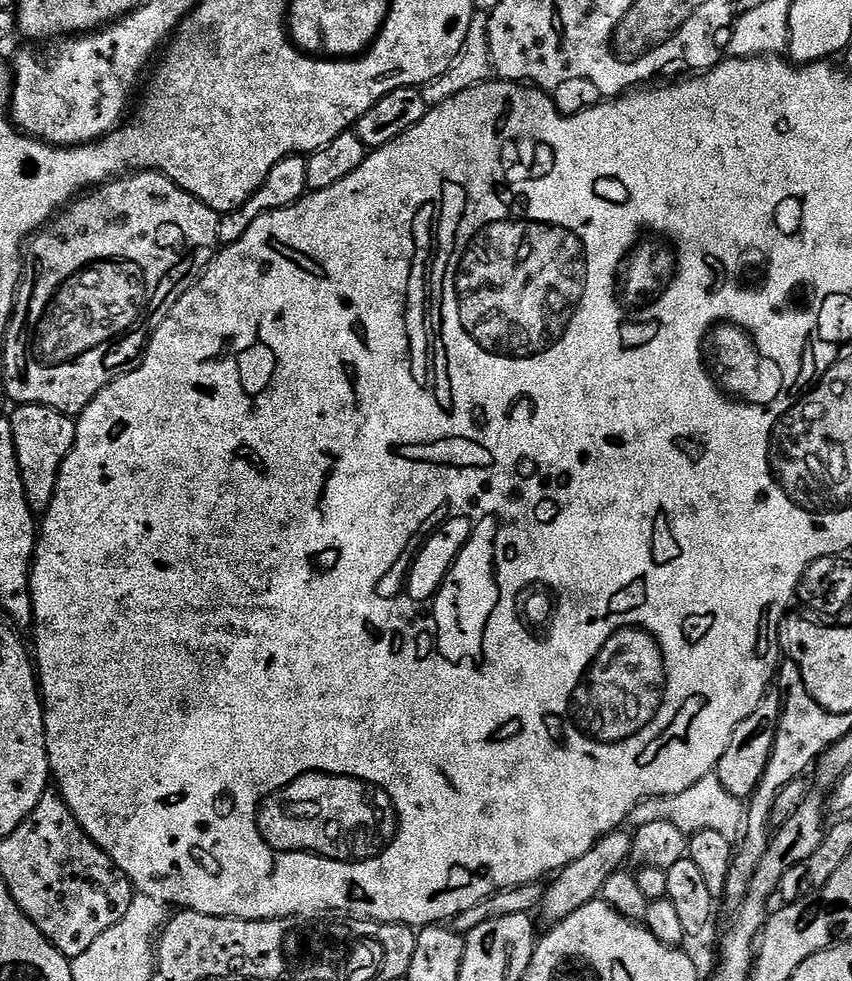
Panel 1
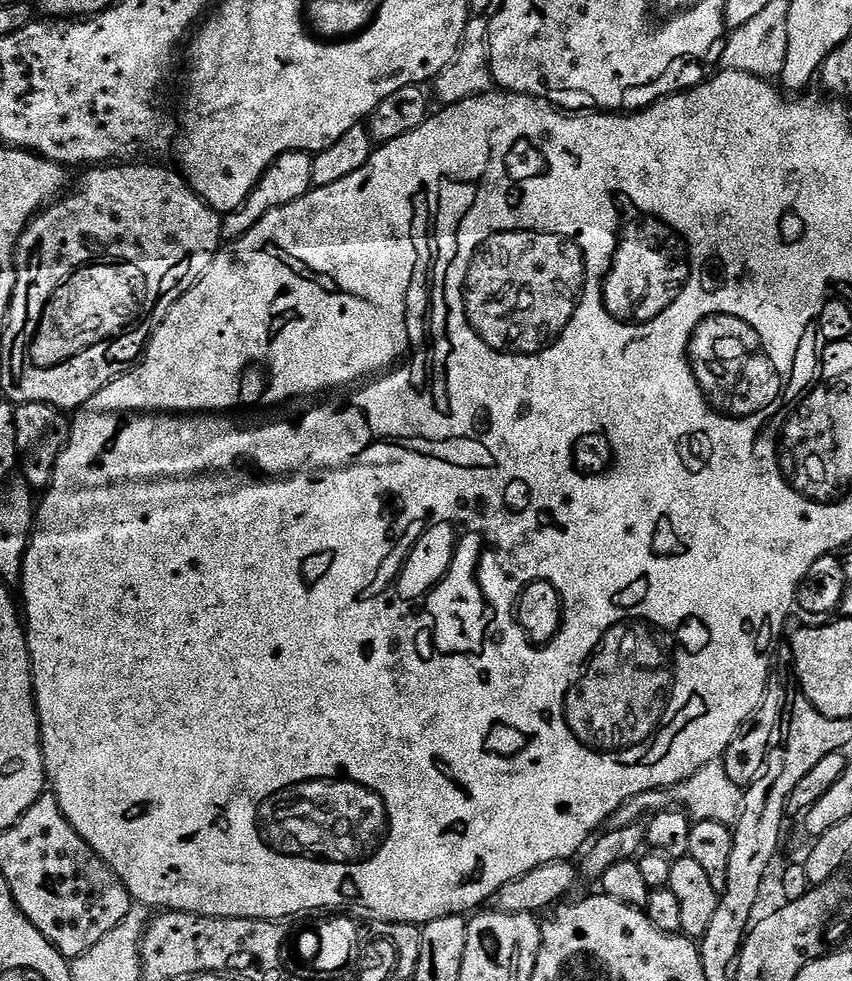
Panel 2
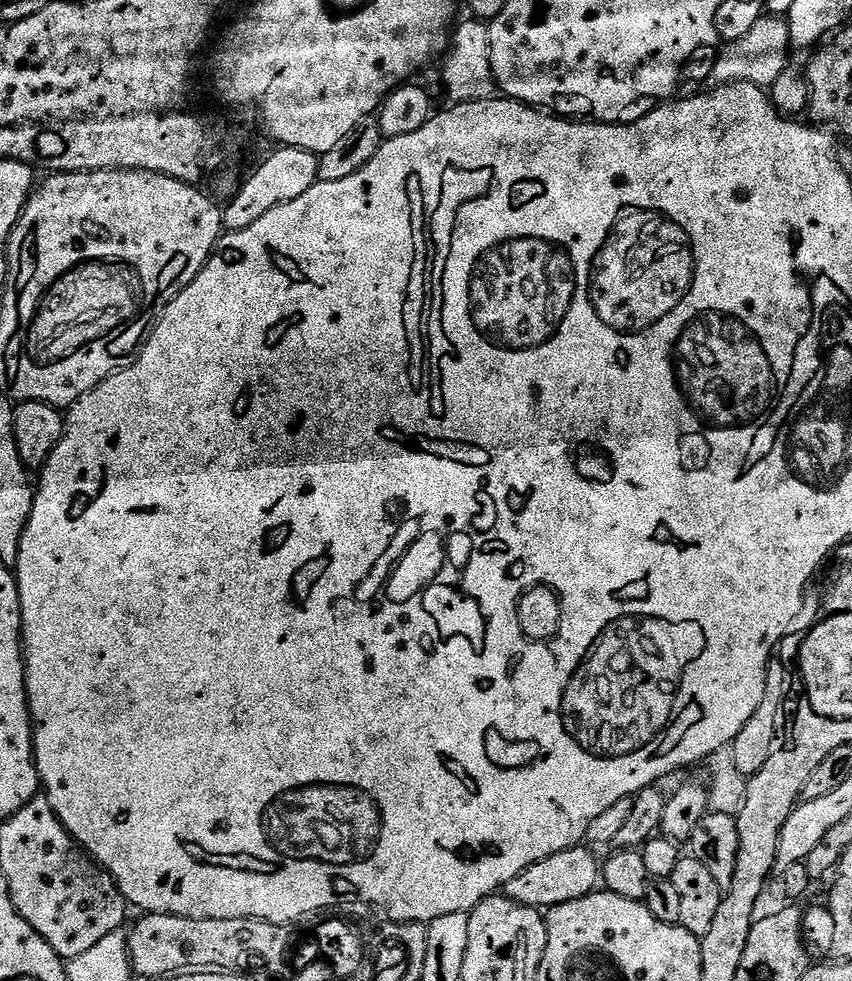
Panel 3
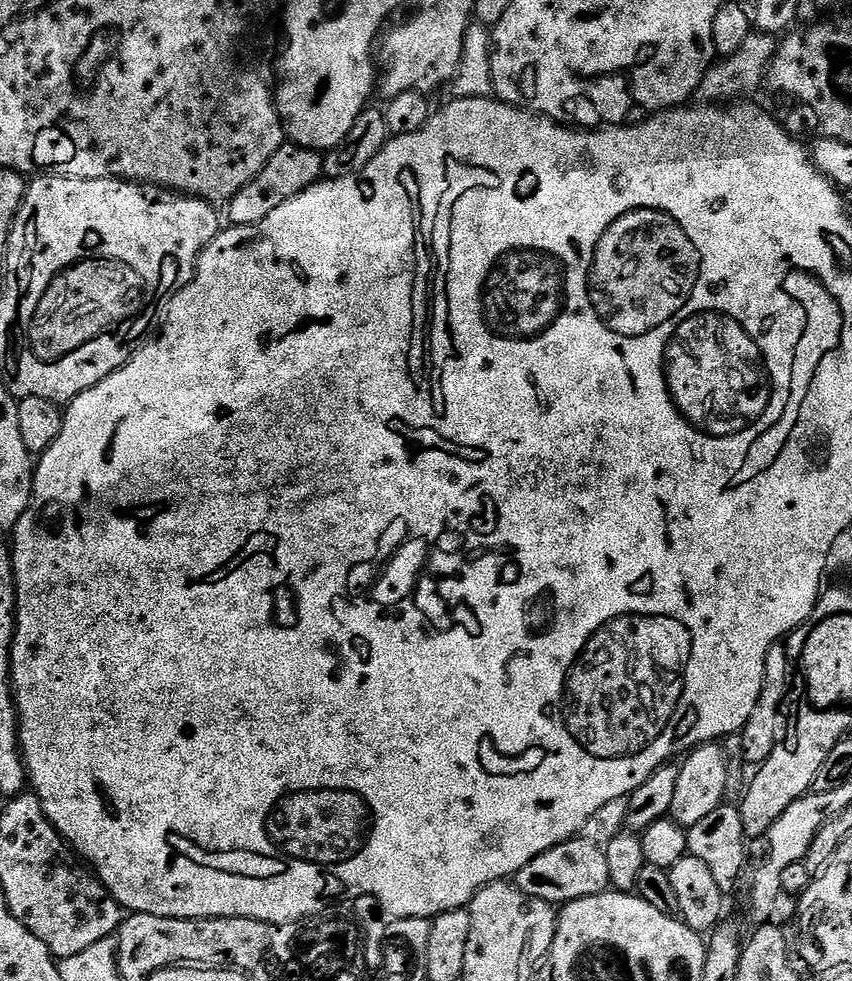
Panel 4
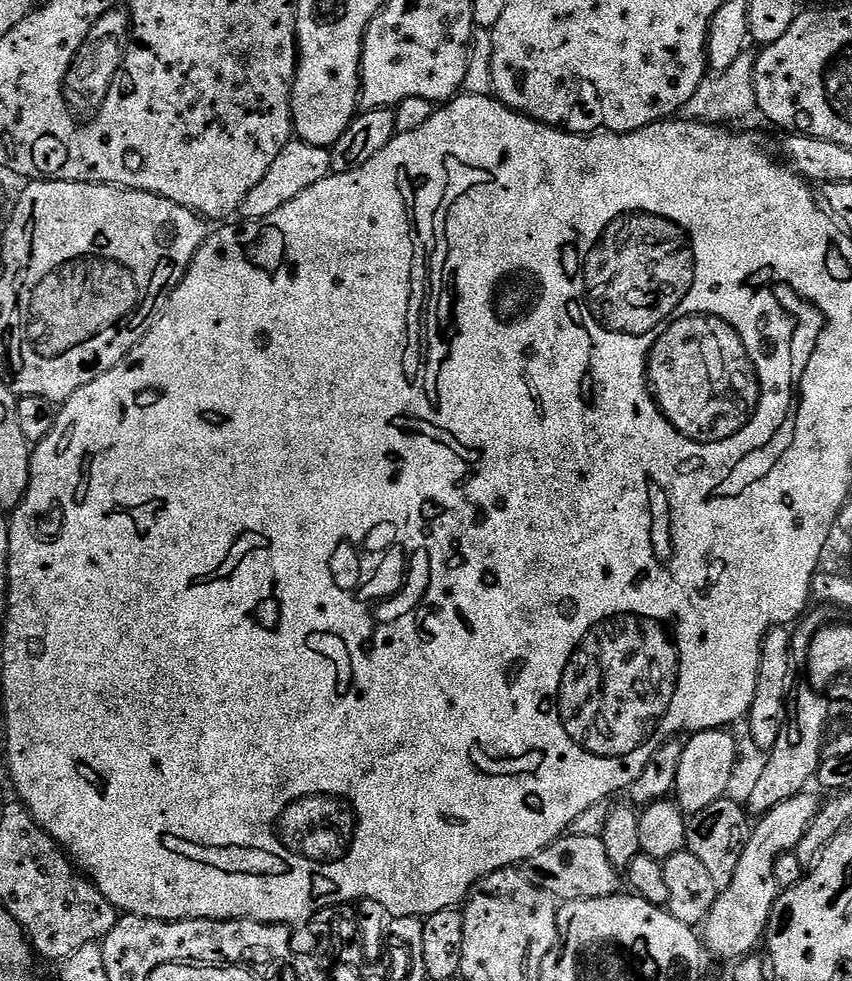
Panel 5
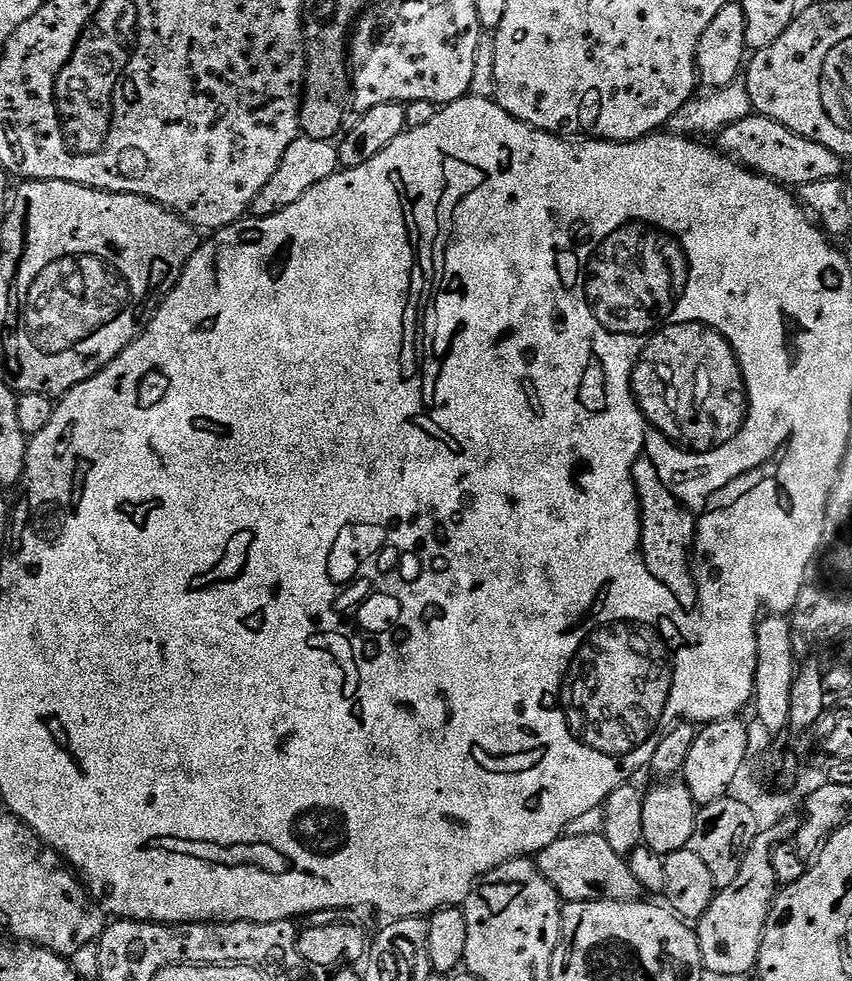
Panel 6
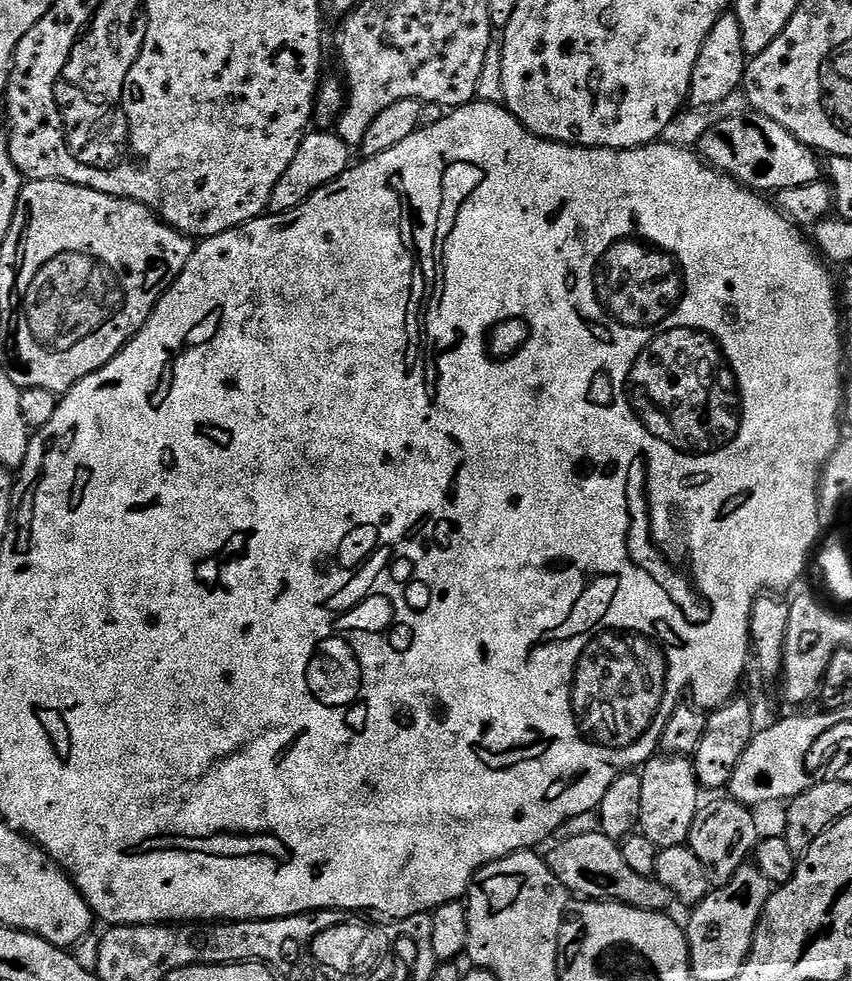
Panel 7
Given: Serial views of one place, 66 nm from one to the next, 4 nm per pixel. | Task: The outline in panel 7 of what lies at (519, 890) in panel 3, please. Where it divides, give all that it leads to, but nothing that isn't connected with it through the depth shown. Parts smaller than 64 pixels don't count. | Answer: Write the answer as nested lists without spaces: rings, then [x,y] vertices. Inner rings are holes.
[[[596,831],[588,834],[581,834],[578,837],[570,838],[568,841],[557,843],[552,853],[547,853],[546,859],[554,878],[562,882],[562,886],[568,889],[569,893],[586,900],[610,900],[618,904],[625,904],[638,910],[647,912],[664,912],[668,903],[673,903],[674,897],[662,882],[658,882],[655,876],[643,876],[633,870],[622,858],[622,847],[617,841],[605,836],[603,832]]]

